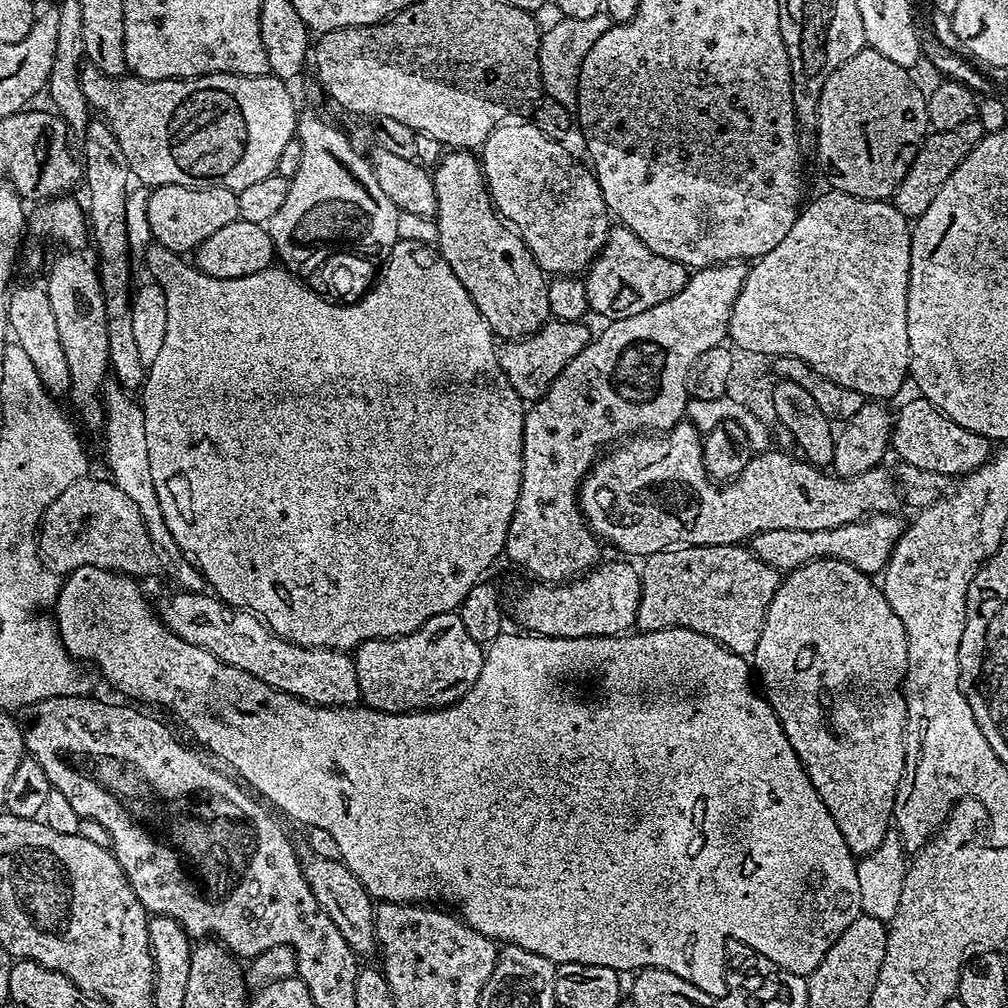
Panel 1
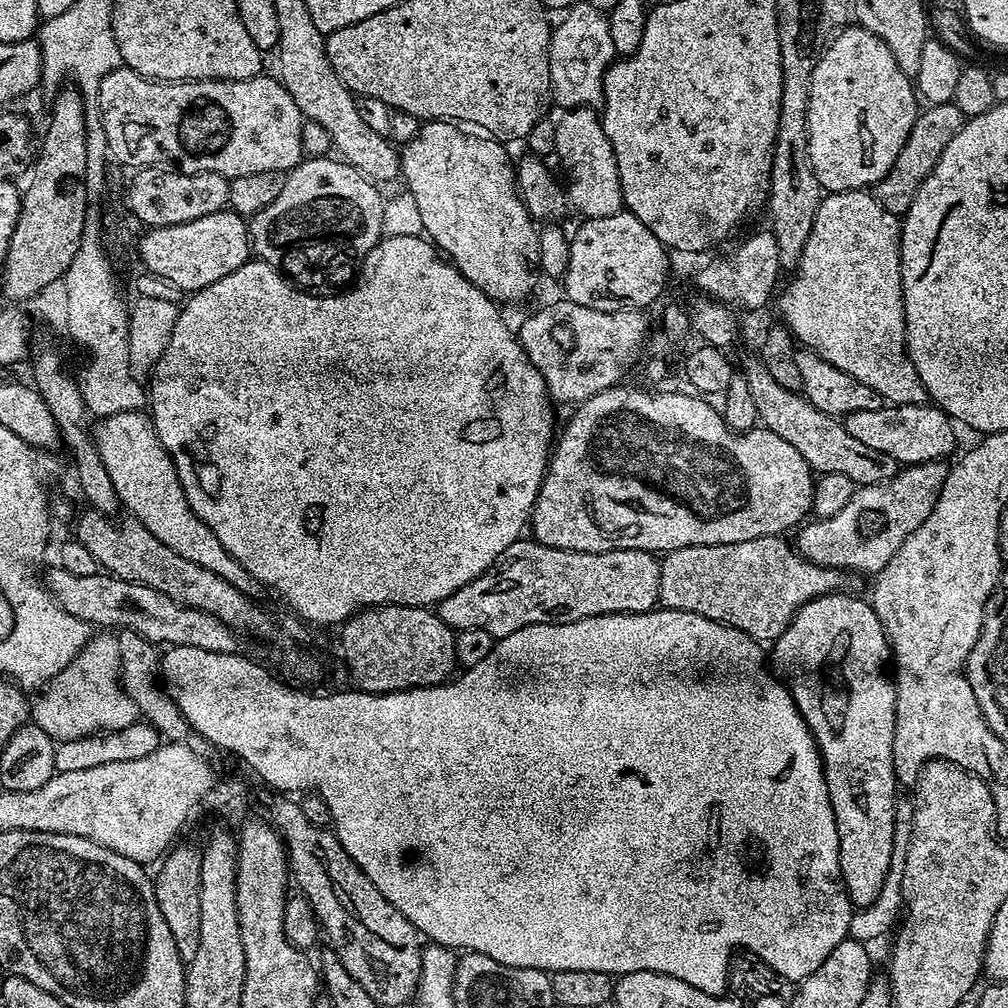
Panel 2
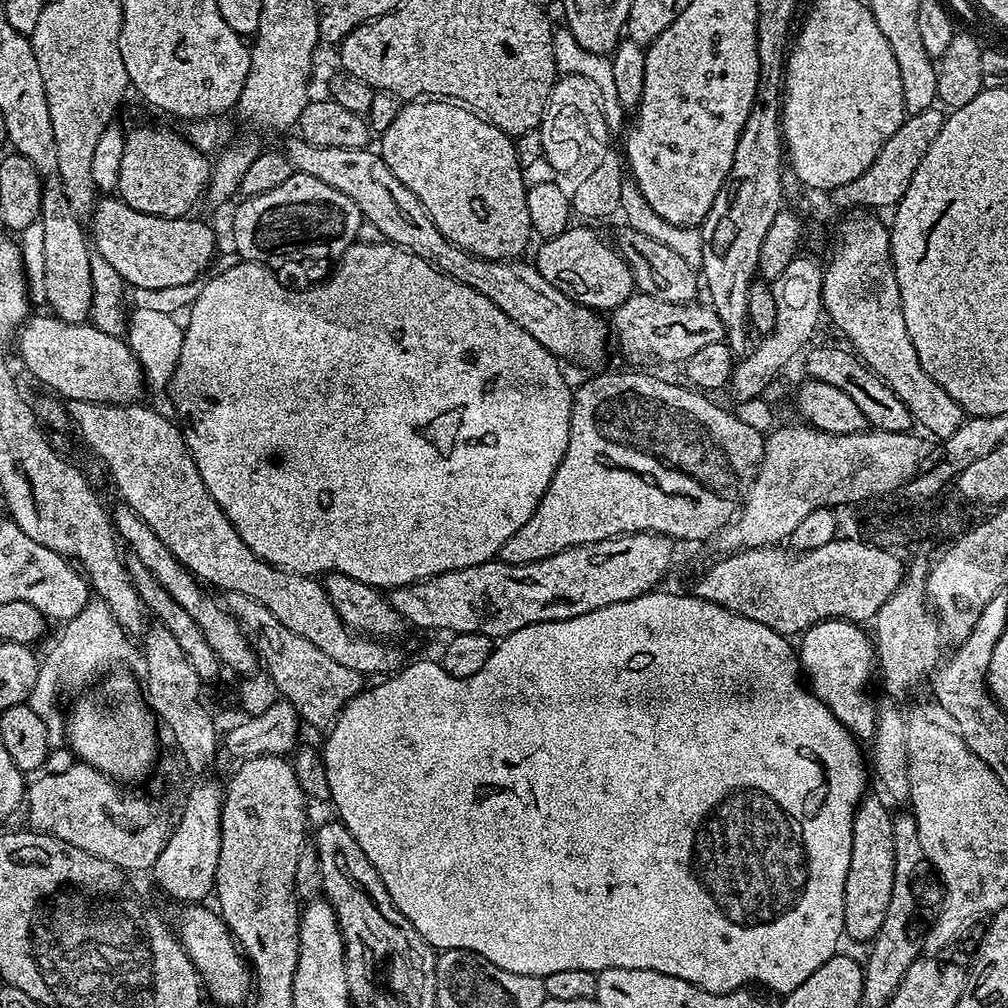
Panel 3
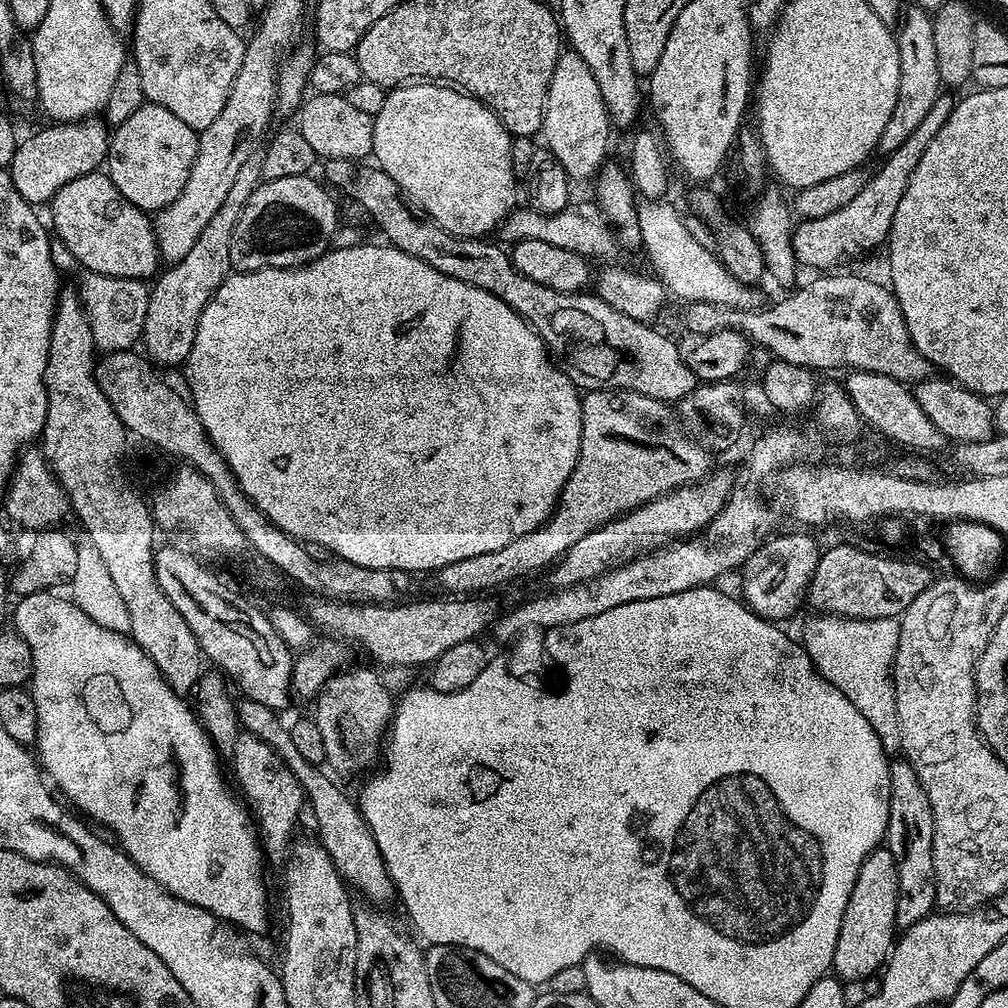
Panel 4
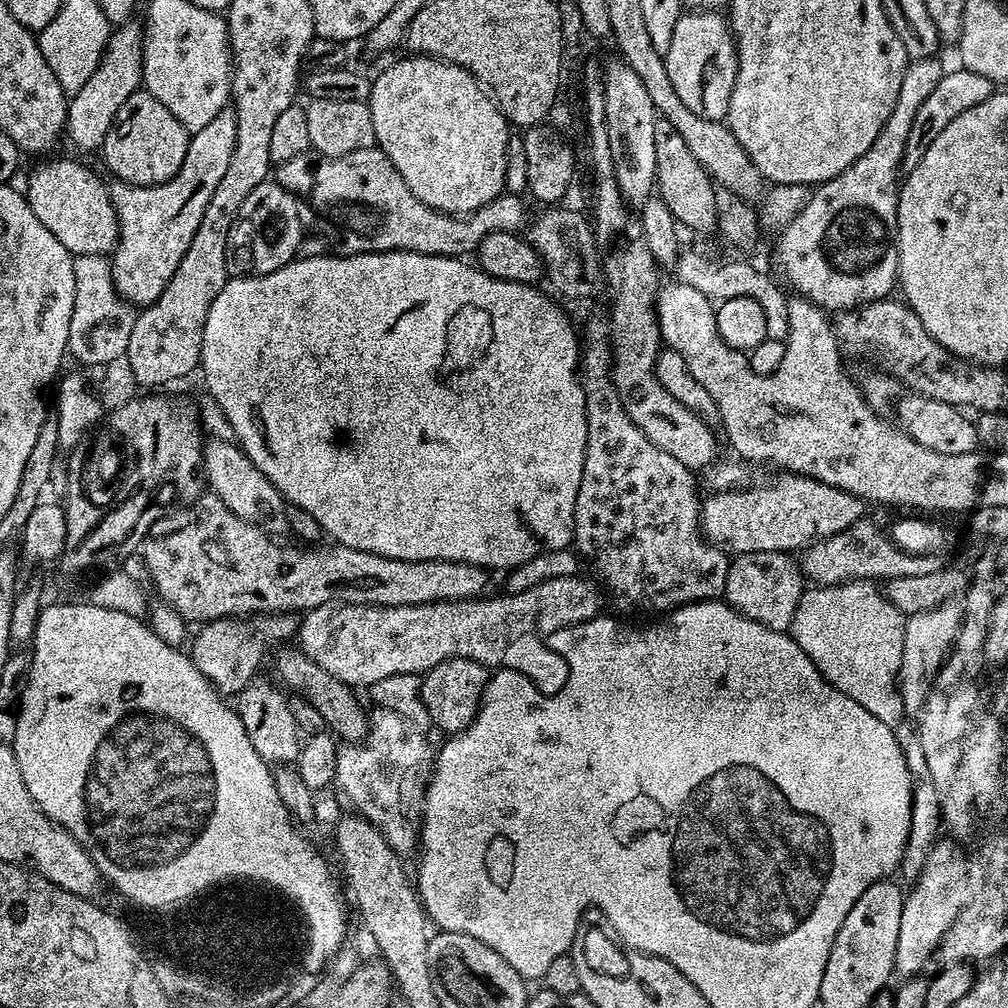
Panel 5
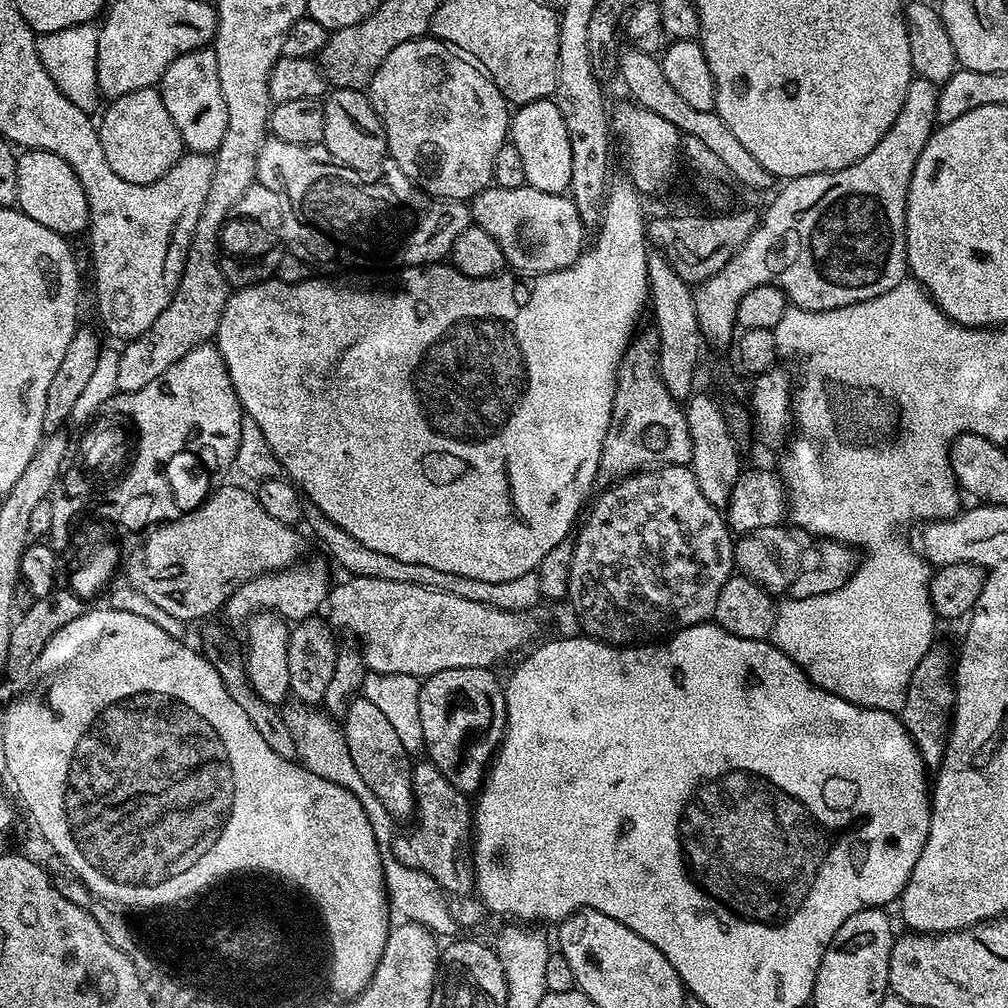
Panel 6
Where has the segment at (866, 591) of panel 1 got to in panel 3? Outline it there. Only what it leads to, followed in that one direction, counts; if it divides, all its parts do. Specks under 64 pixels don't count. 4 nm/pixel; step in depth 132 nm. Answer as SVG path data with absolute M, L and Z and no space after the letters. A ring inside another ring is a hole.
M819 620L813 628L807 628L798 640L800 670L807 687L822 701L826 707L846 726L857 741L868 742L876 734L877 701L872 701L868 693L868 683L874 680L874 644L864 633L865 629L848 620ZM865 798L856 808L856 817L852 823L850 870L846 870L844 887L844 936L864 942L871 942L878 934L886 919L886 909L890 906L894 890L893 813L888 812L889 805L883 799L880 800Z

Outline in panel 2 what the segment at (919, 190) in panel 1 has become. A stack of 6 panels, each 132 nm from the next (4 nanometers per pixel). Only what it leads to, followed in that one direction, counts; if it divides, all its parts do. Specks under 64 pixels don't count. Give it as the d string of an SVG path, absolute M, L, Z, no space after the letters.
M953 102L947 104L928 104L927 107L917 115L914 126L902 146L898 150L898 158L894 158L894 166L890 166L888 171L877 184L874 185L874 195L876 200L890 214L898 218L904 217L910 210L910 202L914 202L914 194L918 194L918 186L926 182L930 170L942 158L942 150L946 150L950 138L958 134L958 130L963 126L966 117L962 110Z

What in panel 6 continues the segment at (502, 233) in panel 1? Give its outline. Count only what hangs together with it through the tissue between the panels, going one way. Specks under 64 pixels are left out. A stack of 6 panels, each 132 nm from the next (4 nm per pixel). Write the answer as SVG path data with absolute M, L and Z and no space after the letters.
M421 38L402 42L402 46L394 46L390 54L386 54L386 62L372 76L370 81L370 99L376 108L376 113L380 115L382 126L386 130L386 142L388 143L388 156L410 178L416 187L423 190L427 195L435 196L442 200L462 200L471 201L473 196L478 195L483 188L489 187L493 183L493 172L495 170L495 159L498 150L509 139L510 136L510 105L505 100L504 95L494 86L494 82L483 72L469 57L459 53L455 48L443 44L441 40L435 38Z

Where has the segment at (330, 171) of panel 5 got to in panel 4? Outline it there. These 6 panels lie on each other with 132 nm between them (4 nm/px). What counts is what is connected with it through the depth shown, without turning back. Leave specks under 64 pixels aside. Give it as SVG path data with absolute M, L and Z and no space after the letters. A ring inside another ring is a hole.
M591 199L570 202L558 214L547 216L531 206L517 206L498 227L498 235L505 245L517 244L520 240L534 242L550 242L550 246L562 246L562 250L576 252L579 256L591 258L593 261L612 262L616 255L622 252L616 234L608 225L608 219L602 214L599 204ZM589 200L589 201L588 201ZM524 207L524 208L523 208ZM504 240L505 241L504 241ZM593 256L593 257L592 257ZM596 259L596 260L595 260Z

